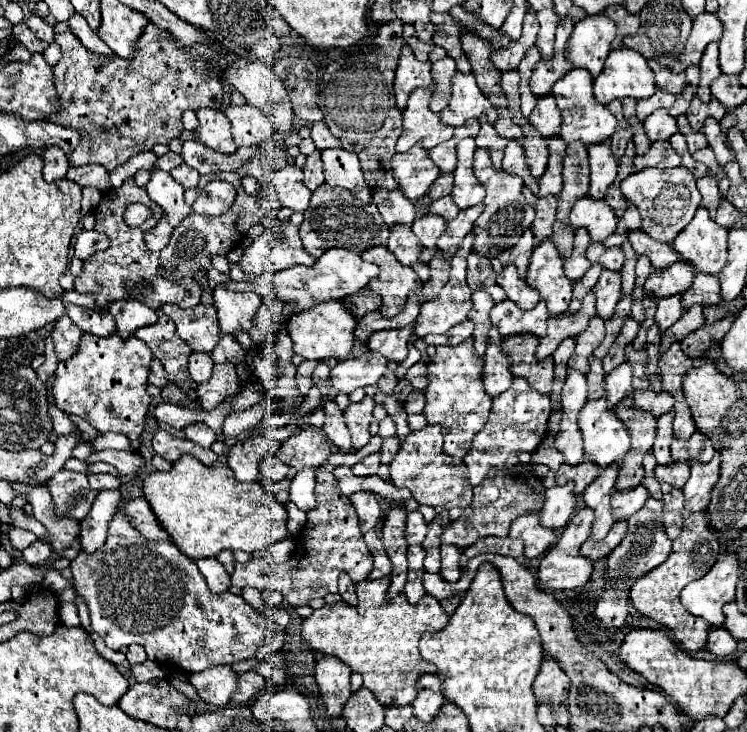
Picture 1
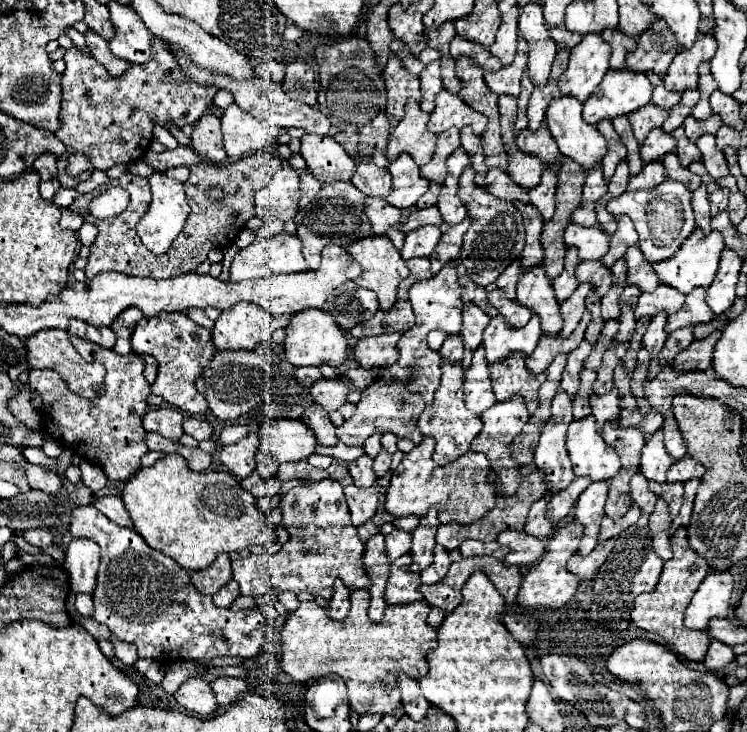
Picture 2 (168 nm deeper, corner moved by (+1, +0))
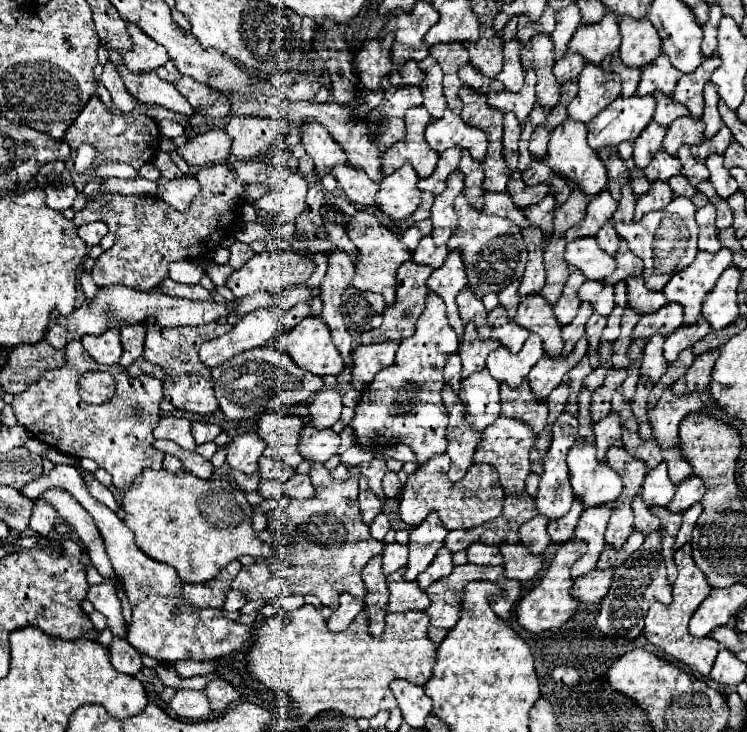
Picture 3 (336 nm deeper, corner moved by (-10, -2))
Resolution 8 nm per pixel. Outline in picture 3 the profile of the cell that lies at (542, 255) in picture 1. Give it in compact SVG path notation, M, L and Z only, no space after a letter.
M541 294L521 298L517 314L513 318L517 326L527 328L533 334L539 334L543 342L543 352L547 356L561 356L563 340L561 340L561 326L553 316L553 306L543 300Z

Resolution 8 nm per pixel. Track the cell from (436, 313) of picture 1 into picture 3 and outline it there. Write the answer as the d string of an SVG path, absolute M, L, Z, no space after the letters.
M437 294L427 296L427 306L417 320L417 330L411 338L405 338L397 350L395 364L381 370L371 386L363 392L357 408L355 418L351 422L351 428L355 430L355 436L361 446L367 448L379 448L389 444L407 444L415 452L415 462L421 466L427 460L431 460L435 454L443 454L447 450L447 412L441 402L441 390L443 390L443 368L447 362L447 356L455 354L459 348L459 340L455 330L449 326L443 300Z

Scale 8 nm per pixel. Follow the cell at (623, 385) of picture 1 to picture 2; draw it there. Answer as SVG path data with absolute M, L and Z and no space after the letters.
M612 388L608 394L590 396L590 404L592 404L592 416L596 418L596 426L598 430L604 426L604 422L618 418L620 414L620 394L616 388Z

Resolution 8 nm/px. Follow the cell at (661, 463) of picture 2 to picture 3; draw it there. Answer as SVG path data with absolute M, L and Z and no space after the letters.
M661 462L657 468L649 470L641 488L641 500L647 508L667 506L675 494L675 486L667 476L667 464Z

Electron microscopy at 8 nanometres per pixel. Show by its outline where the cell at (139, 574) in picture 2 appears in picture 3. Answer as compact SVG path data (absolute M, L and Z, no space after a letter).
M57 464L57 466L53 466L53 470L43 472L39 478L35 478L31 484L27 484L21 492L27 498L37 498L37 496L41 496L43 490L49 490L49 488L63 488L93 516L93 520L105 540L105 548L113 562L113 568L121 576L121 584L125 588L125 594L133 608L133 620L131 620L129 634L127 634L127 642L133 648L137 648L139 652L147 654L159 662L175 664L179 660L215 660L219 656L231 654L235 650L245 650L249 646L253 626L243 626L243 624L237 624L237 622L225 618L221 614L223 612L221 608L201 610L201 608L193 608L189 602L185 602L181 596L183 582L179 580L177 572L167 564L151 560L137 548L137 544L133 540L133 532L123 524L123 520L111 508L107 508L99 500L91 498L91 494L85 488L85 482L81 480L75 466Z

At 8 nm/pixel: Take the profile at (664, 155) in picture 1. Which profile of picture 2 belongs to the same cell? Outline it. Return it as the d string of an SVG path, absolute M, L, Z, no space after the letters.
M652 162L646 164L636 176L630 176L628 180L628 190L640 190L640 188L654 188L656 184L660 184L666 178L666 168L664 162Z

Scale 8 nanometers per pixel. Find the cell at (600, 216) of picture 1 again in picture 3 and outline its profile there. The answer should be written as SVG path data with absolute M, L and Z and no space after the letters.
M577 238L567 244L565 262L579 270L587 280L603 280L615 270L615 258L605 254L595 238Z

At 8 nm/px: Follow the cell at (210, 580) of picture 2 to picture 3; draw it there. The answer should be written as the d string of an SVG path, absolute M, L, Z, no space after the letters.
M235 560L223 568L217 578L203 584L185 584L183 598L195 608L221 608L225 602L225 594L231 590L231 582L241 570L241 564Z

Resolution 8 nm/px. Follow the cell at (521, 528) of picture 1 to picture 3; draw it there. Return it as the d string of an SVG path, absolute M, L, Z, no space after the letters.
M501 544L499 552L503 556L505 576L525 582L531 580L543 566L543 556L535 556L523 544Z

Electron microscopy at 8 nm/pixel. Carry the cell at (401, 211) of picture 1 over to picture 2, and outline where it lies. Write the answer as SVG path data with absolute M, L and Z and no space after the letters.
M356 162L356 172L352 176L352 184L364 192L366 196L382 196L382 200L388 198L388 192L392 192L392 176L386 168L380 168L376 164L364 164Z

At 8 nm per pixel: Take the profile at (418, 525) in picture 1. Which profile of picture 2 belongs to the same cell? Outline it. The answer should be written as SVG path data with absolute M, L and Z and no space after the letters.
M394 530L386 536L386 552L390 560L396 560L402 554L408 554L410 546L412 546L412 532Z

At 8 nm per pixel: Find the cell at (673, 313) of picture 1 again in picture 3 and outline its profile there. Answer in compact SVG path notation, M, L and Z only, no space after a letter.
M663 336L653 338L643 350L643 362L641 362L641 376L647 378L651 384L657 384L659 378L667 370L667 362L663 360Z

